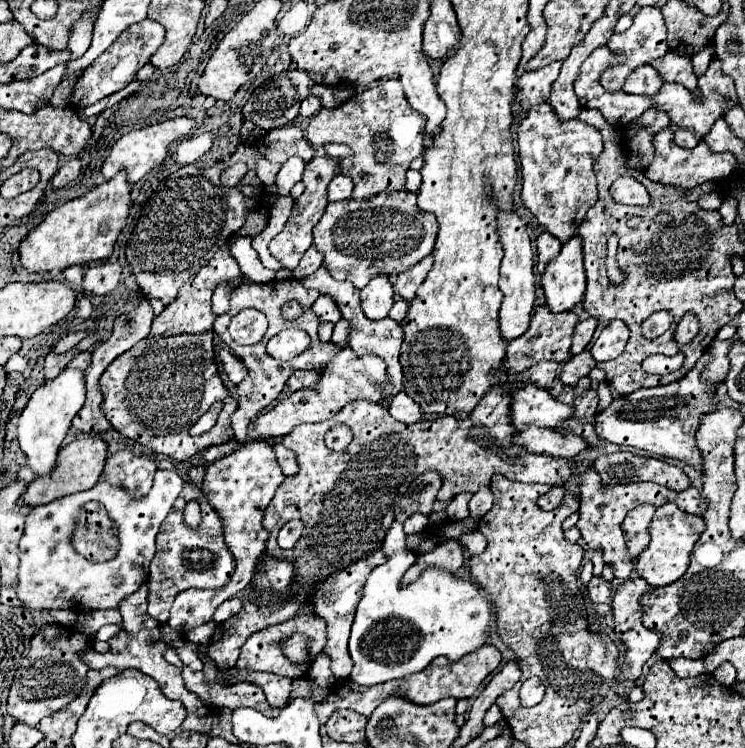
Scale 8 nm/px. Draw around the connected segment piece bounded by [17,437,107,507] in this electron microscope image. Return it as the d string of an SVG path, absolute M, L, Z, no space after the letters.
M83 437L83 439L75 439L71 441L67 447L63 447L57 455L57 463L53 467L53 471L49 475L41 475L41 477L35 477L25 493L19 497L19 505L43 505L43 503L49 503L49 501L55 501L59 497L65 497L65 495L71 495L75 491L85 491L85 489L91 489L97 481L99 481L99 475L103 471L103 465L105 465L105 459L107 459L107 443L101 439L101 437Z

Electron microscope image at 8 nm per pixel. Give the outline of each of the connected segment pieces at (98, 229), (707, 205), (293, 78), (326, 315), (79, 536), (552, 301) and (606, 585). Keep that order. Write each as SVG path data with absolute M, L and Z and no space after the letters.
M119 171L113 179L99 187L93 187L83 197L71 199L55 207L47 217L31 231L19 245L19 257L29 273L67 269L89 261L107 259L113 253L113 245L127 223L127 207L131 207L127 175Z
M713 189L713 191L709 191L709 193L703 193L703 195L697 199L697 203L699 203L703 209L719 209L719 205L721 205L721 195L719 195L717 189Z
M295 69L295 71L283 71L283 73L277 73L273 75L271 79L267 79L261 87L257 87L253 91L253 95L249 97L249 101L245 103L243 107L243 117L247 121L251 121L255 127L261 127L261 129L275 129L275 127L283 127L287 125L289 121L293 121L299 113L299 101L303 101L303 97L307 95L317 95L321 97L323 101L323 107L335 107L335 87L331 85L317 85L313 83L307 73Z
M319 295L319 299L313 303L311 309L315 311L315 315L319 315L321 321L331 321L331 323L335 323L335 321L339 321L339 317L341 317L341 311L339 311L339 307L335 305L335 301L333 301L331 295Z
M97 501L81 507L79 519L71 537L71 545L87 561L107 561L117 553L115 525L111 525L105 509Z
M577 235L567 241L561 247L559 255L545 267L541 275L541 287L545 291L547 309L551 313L569 311L583 301L585 271L581 241Z
M593 575L593 579L587 585L589 597L593 601L593 607L599 615L605 615L611 609L611 581L605 581L603 577Z

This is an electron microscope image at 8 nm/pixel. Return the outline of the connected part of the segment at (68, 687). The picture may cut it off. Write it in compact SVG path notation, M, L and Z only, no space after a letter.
M63 629L63 641L57 641L55 645L47 645L43 635L37 633L31 639L29 653L23 657L15 673L7 699L7 713L15 721L35 727L43 717L63 709L69 701L73 701L81 693L85 685L85 673L89 671L89 667L83 665L83 661L77 657L79 649L85 649L87 645L89 641L83 641L83 637L79 637L79 633L73 629Z

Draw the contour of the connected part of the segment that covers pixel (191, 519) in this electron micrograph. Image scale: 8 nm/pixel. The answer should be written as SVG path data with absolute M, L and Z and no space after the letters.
M189 501L185 505L183 519L185 519L185 525L187 527L199 527L199 523L201 523L201 509L199 509L199 503L197 501Z

